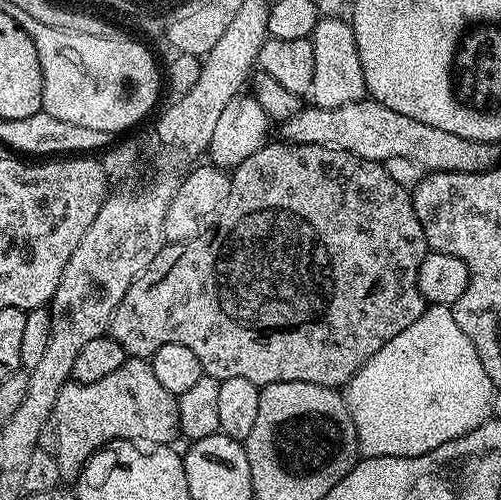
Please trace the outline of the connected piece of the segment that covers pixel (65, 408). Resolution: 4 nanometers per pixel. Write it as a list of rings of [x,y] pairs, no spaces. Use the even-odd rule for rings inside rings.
[[[126,358],[123,366],[119,366],[119,370],[115,370],[107,382],[65,384],[55,398],[51,421],[59,434],[56,457],[59,474],[65,482],[76,481],[81,475],[82,466],[93,454],[114,440],[165,446],[173,442],[169,440],[178,439],[179,436],[177,397],[163,390],[159,378],[155,378],[152,363],[145,358]]]

